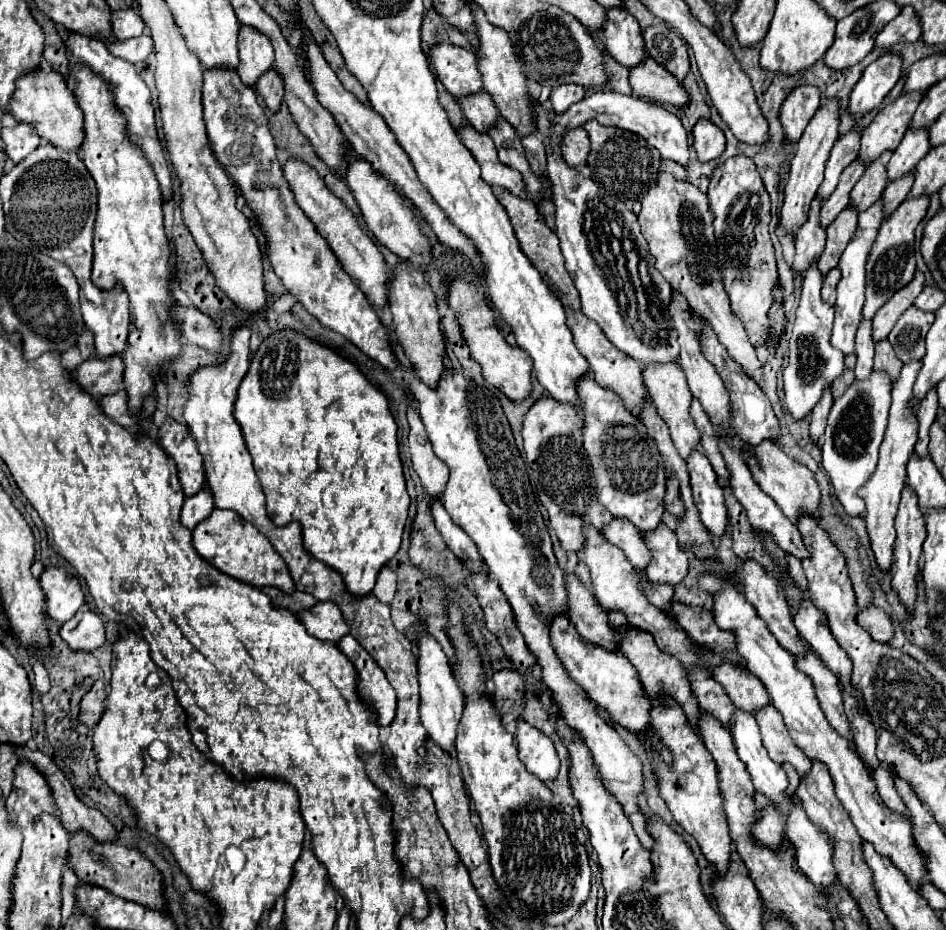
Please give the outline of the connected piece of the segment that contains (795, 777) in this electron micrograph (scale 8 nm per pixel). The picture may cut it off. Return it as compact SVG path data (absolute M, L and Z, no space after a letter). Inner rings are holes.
M781 764L781 768L783 768L783 770L787 772L787 776L789 776L789 788L787 788L787 794L789 794L789 796L793 796L801 778L799 778L799 774L795 772L795 768L793 768L791 764Z

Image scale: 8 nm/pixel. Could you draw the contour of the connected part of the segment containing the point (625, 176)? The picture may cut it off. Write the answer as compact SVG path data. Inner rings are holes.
M587 120L583 124L591 138L591 152L589 152L589 168L593 182L609 196L617 196L625 204L639 202L641 196L649 192L653 184L657 184L659 168L661 168L661 154L657 148L649 146L645 138L637 136L635 132L625 132L621 128L607 128L601 126L597 120Z

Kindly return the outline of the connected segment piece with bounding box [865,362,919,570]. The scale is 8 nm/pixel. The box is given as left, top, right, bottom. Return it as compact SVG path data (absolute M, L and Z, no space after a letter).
M919 362L905 364L901 370L899 380L893 384L893 404L889 410L889 424L885 430L883 444L879 448L879 464L875 474L869 478L869 484L865 484L865 500L867 500L867 534L871 540L871 550L875 554L877 566L881 570L889 570L895 562L895 514L897 514L897 504L901 498L901 490L905 488L905 478L907 478L907 462L913 456L913 444L917 440L917 420L913 410L909 408L909 396L913 390L913 376L917 376Z

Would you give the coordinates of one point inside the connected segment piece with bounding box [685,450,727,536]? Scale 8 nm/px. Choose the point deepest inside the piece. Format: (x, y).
(708, 496)

